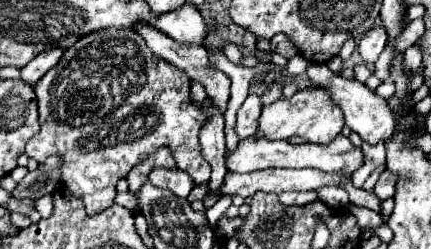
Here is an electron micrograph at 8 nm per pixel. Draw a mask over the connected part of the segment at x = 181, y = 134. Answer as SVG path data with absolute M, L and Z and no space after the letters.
M108 27L84 35L66 49L60 63L34 85L34 91L42 129L26 143L26 155L38 163L44 163L48 155L62 155L62 183L68 191L84 199L86 211L100 213L114 205L118 179L160 147L170 147L176 167L190 175L194 187L210 181L210 165L202 157L198 143L198 133L208 121L208 113L192 101L188 75L156 57L136 31Z

